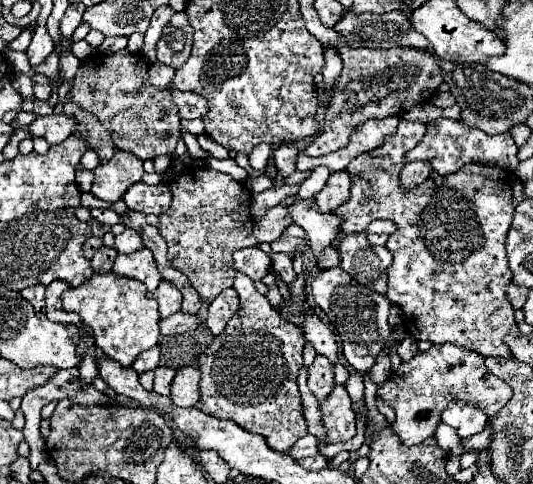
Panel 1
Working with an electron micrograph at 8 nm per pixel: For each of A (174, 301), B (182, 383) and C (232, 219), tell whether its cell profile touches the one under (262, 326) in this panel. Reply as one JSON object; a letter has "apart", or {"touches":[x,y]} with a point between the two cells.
{"A":"apart","B":{"touches":[199,386]},"C":{"touches":[234,279]}}

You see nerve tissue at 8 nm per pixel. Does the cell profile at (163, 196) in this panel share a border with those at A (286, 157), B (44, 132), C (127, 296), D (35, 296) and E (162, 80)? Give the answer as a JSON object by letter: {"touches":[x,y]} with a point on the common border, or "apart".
{"A":"apart","B":"apart","C":"apart","D":"apart","E":"apart"}

